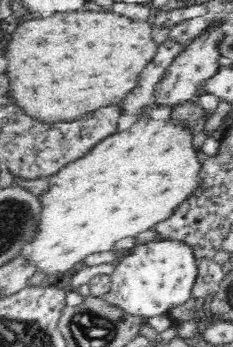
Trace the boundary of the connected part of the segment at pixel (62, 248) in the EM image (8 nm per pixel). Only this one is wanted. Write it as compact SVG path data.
M144 118L136 121L123 132L116 132L101 140L86 156L68 164L51 176L52 189L42 194L42 224L38 236L23 253L37 270L49 276L50 280L64 277L75 264L94 252L112 250L114 243L121 238L132 238L140 232L152 229L155 224L168 220L203 188L202 164L206 159L200 149L200 141L188 121L154 120Z

